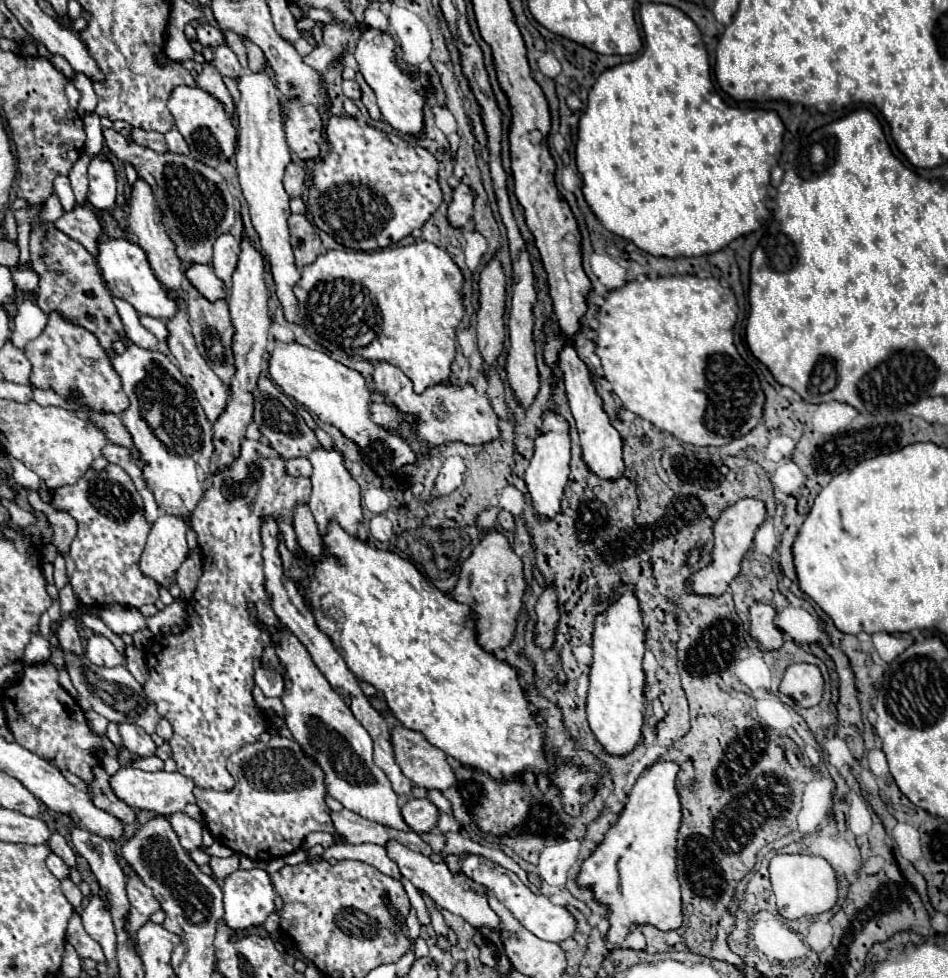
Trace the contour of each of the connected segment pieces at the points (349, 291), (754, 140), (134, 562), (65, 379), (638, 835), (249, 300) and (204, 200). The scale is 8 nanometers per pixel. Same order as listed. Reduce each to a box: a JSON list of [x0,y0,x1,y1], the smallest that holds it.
[[293,241,465,395],[575,3,783,257],[51,463,159,607],[25,313,127,413],[577,761,683,945],[213,239,269,471],[103,129,235,265]]

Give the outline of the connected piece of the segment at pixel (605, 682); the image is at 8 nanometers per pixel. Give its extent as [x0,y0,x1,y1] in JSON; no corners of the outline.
[587,585,645,757]

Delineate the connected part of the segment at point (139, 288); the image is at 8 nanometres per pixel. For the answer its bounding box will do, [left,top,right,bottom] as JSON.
[95,239,177,321]

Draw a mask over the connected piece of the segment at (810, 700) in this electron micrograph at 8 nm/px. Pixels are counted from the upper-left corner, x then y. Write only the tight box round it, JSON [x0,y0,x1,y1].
[779,663,823,707]

